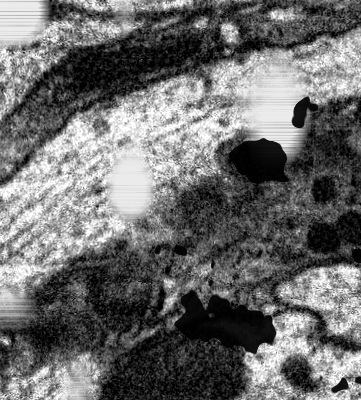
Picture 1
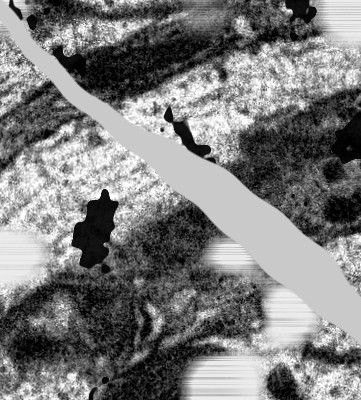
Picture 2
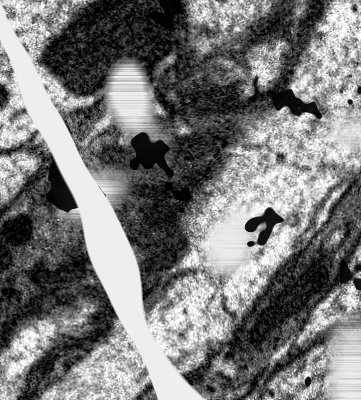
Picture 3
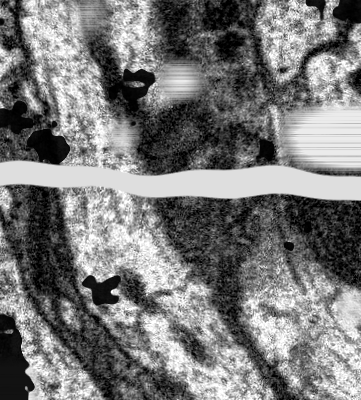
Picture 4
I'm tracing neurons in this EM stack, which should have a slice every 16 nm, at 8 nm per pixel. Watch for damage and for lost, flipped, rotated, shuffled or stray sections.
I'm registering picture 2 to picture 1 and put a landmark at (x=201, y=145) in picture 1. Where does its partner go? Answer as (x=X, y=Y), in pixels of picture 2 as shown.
(x=224, y=132)

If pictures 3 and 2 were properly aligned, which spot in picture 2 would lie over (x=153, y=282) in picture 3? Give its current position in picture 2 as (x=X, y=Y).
(x=284, y=124)

